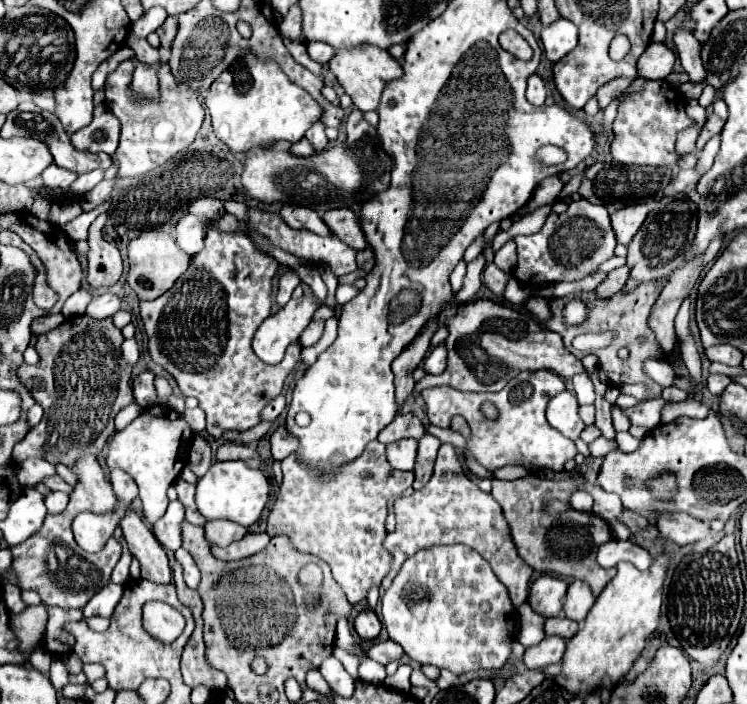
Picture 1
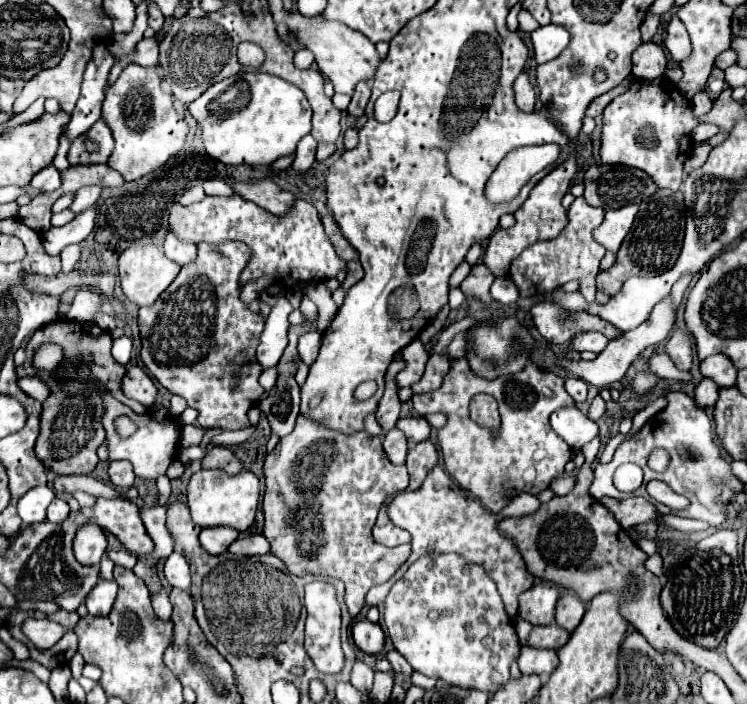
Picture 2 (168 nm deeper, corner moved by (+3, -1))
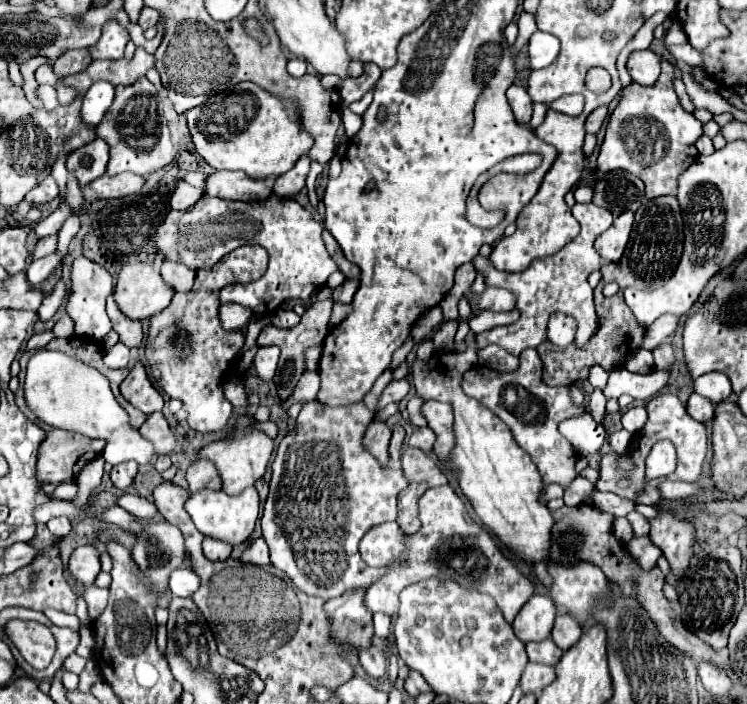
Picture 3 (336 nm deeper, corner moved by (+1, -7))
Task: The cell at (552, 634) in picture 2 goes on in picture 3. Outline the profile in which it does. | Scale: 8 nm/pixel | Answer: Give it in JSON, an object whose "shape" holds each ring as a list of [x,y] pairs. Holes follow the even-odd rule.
{"shape":[[[550,637],[544,641],[526,643],[526,653],[528,653],[530,661],[546,663],[546,665],[556,665],[562,657],[562,649]]]}

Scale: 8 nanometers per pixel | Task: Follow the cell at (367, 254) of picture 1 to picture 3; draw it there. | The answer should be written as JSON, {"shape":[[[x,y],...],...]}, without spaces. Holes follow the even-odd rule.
{"shape":[[[358,277],[356,279],[346,279],[340,287],[334,289],[332,299],[340,301],[340,303],[352,303],[352,297],[354,297],[354,293],[356,293],[358,287],[360,287],[360,279]]]}

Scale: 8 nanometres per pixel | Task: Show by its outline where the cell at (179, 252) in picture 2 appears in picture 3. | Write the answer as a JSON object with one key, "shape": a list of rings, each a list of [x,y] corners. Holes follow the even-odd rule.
{"shape":[[[166,259],[162,263],[162,277],[166,279],[166,283],[170,283],[176,291],[188,291],[188,287],[194,283],[196,271],[186,267],[184,263],[176,263]]]}

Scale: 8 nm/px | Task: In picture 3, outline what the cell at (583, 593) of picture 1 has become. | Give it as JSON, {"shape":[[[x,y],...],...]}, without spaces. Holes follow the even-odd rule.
{"shape":[[[560,611],[556,615],[554,629],[552,629],[554,643],[558,643],[558,647],[562,647],[566,651],[580,639],[580,635],[582,635],[582,625],[576,621],[576,617],[566,611]]]}

